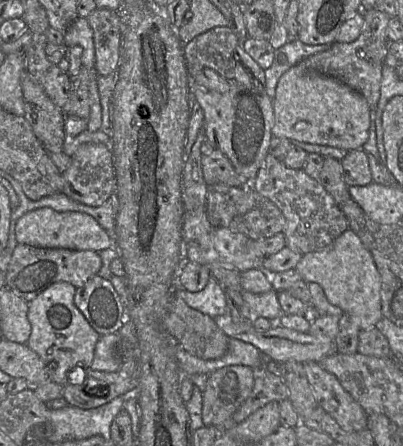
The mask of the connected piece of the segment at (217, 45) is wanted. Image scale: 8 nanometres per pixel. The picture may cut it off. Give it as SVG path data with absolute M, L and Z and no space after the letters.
M229 27L210 29L183 46L189 77L195 77L203 68L216 71L227 81L234 79L233 51L239 39Z

